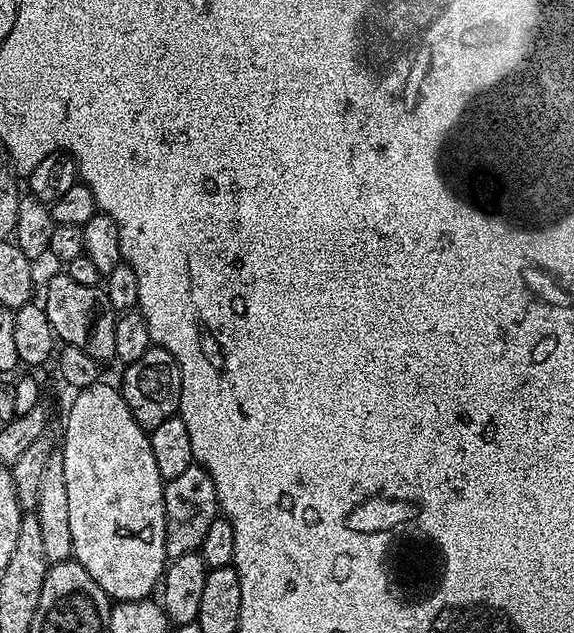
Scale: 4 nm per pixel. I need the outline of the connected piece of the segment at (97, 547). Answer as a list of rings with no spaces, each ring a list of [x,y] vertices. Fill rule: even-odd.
[[[89,382],[81,384],[75,389],[73,396],[69,395],[66,400],[68,413],[66,414],[66,438],[64,439],[64,461],[66,462],[66,482],[68,483],[68,493],[70,494],[70,510],[72,511],[72,521],[74,522],[74,546],[76,547],[74,556],[79,567],[95,578],[100,585],[112,594],[140,594],[152,580],[152,575],[159,570],[160,564],[164,560],[163,542],[163,522],[162,502],[164,501],[165,485],[162,483],[158,470],[154,466],[152,451],[148,445],[148,436],[134,426],[134,422],[128,413],[128,405],[125,404],[123,395],[115,387],[107,388],[104,384]]]

